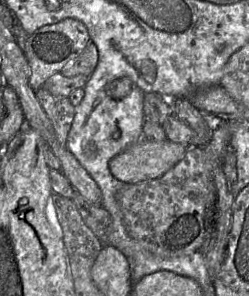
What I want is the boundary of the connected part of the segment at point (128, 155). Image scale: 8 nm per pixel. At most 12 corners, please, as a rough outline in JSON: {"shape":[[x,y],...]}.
{"shape":[[140,139],[109,162],[112,175],[140,183],[164,175],[188,147]]}

